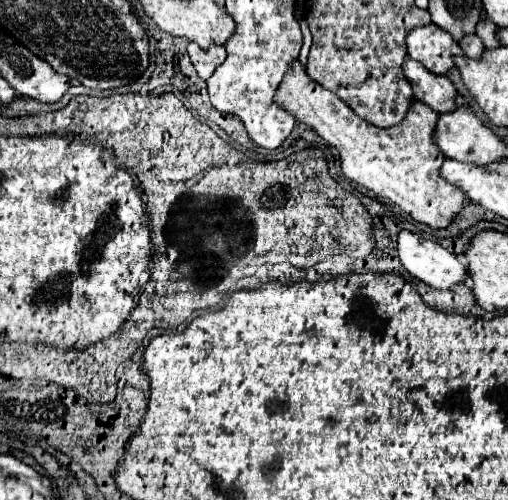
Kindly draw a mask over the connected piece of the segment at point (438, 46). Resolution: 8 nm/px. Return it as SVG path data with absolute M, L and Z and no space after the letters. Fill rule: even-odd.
M436 24L414 28L406 36L406 44L408 56L438 76L444 76L454 68L454 56L464 56L458 42Z

